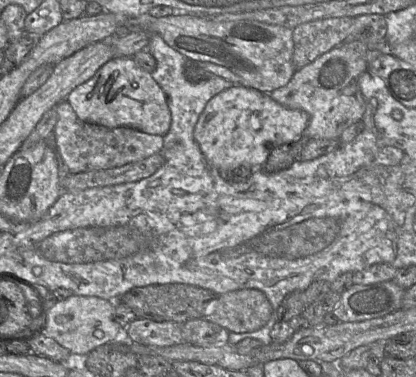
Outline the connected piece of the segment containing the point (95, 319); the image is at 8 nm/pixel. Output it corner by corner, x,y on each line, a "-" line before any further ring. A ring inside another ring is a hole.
73,294
57,301
45,312
43,328
40,334
53,338
69,350
73,357
85,357
89,352
104,344
129,344
127,328
114,320
114,301
96,296

